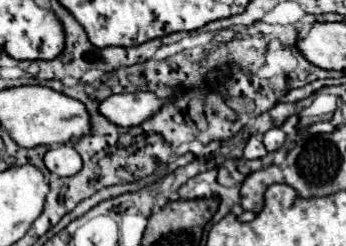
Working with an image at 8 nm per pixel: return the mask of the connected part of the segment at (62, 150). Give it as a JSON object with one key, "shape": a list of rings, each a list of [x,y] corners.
{"shape":[[[59,145],[59,147],[53,147],[47,151],[45,165],[51,173],[55,173],[59,177],[71,177],[81,171],[83,161],[71,145]]]}

